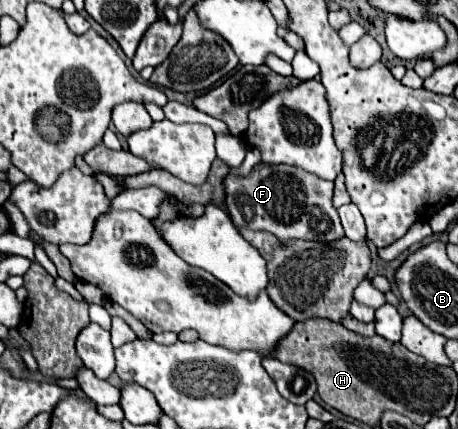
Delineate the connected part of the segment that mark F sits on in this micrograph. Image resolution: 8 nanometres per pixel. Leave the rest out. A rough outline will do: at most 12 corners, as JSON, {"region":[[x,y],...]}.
{"region":[[297,166],[229,174],[235,226],[279,240],[343,234],[333,182]]}

